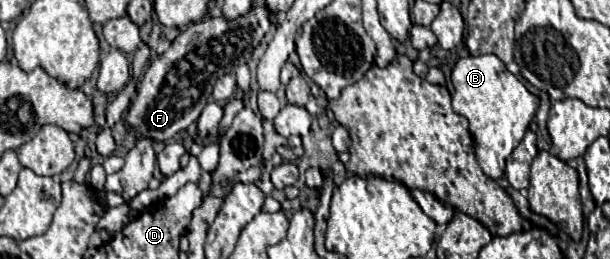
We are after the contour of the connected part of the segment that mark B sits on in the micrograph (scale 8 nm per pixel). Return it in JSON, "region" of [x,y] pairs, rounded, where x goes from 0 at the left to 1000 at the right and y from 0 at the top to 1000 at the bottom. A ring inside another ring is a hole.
{"region":[[[813,212],[761,220],[741,266],[741,421],[764,452],[770,475],[770,514],[780,560],[780,614],[790,660],[803,691],[826,683],[830,614],[856,544],[869,467],[882,429],[882,375],[872,367],[856,313],[830,274],[830,251]]]}

